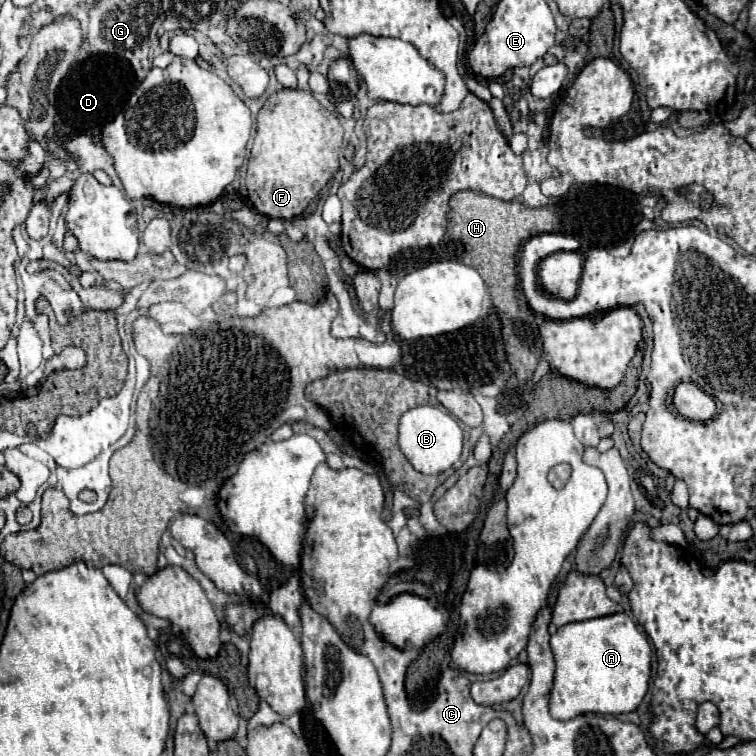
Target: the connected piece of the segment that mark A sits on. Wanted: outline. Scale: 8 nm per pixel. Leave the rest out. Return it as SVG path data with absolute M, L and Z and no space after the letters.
M627 614L561 626L549 640L555 656L555 678L549 692L549 712L557 720L579 714L633 712L647 694L651 676L651 646Z

